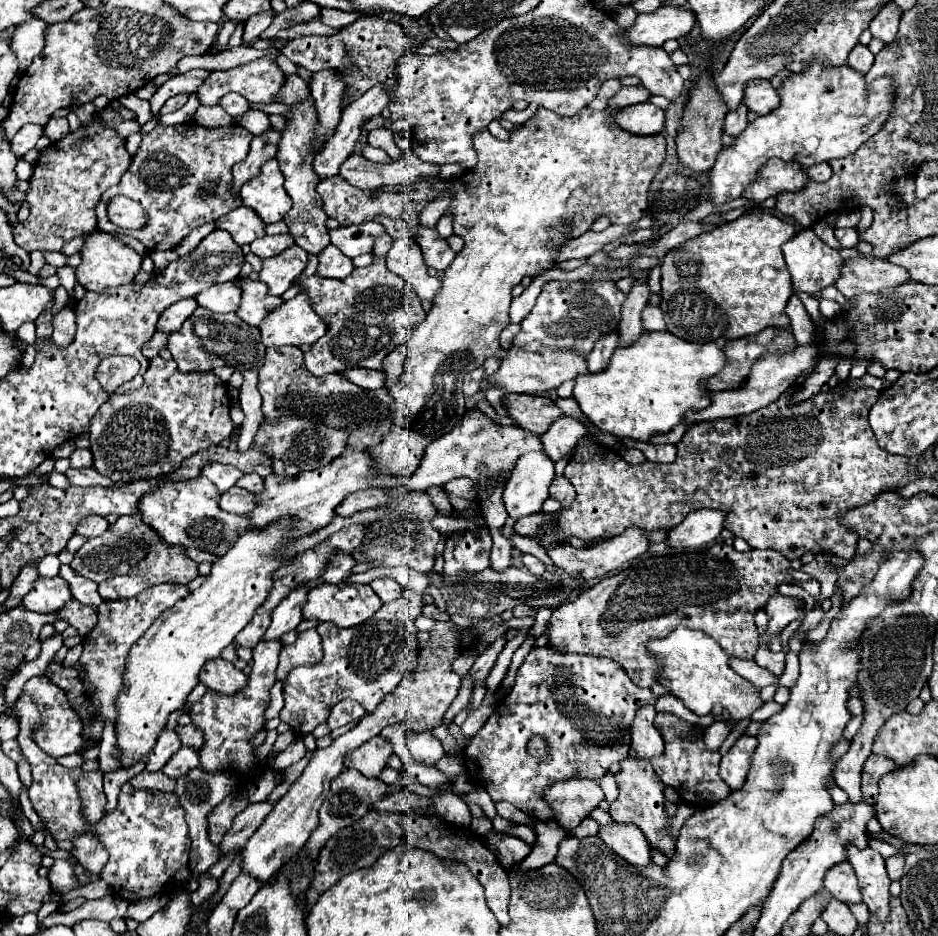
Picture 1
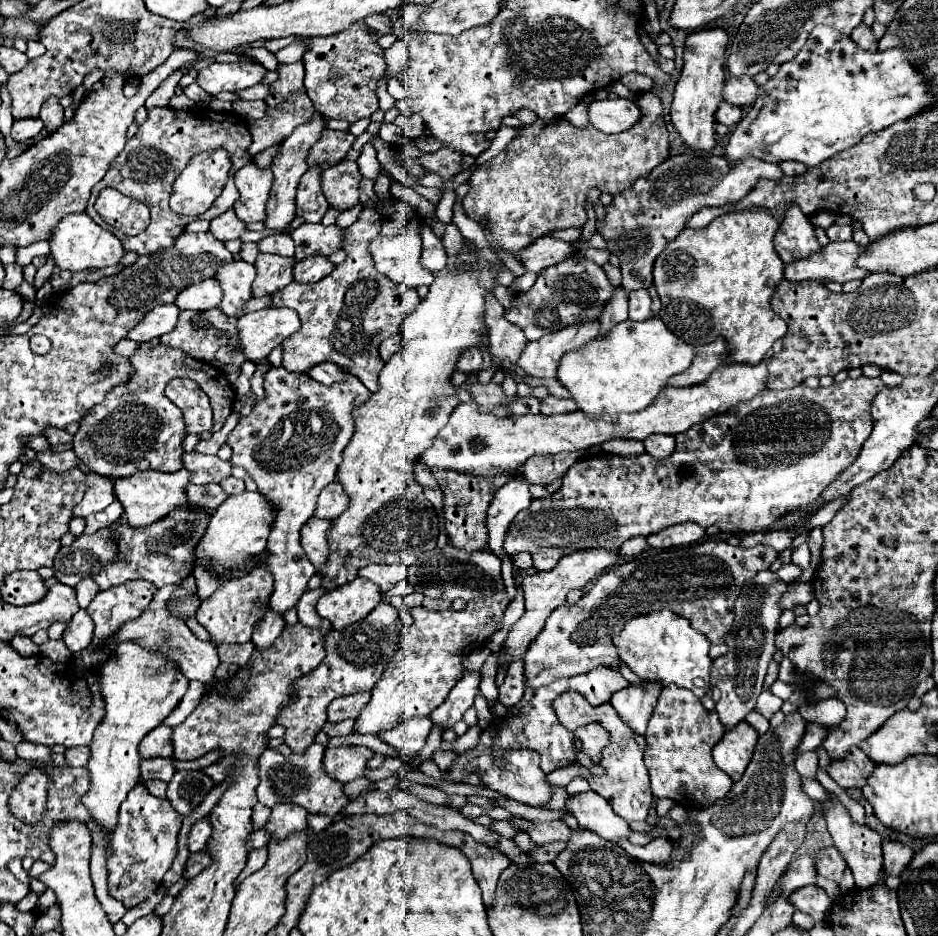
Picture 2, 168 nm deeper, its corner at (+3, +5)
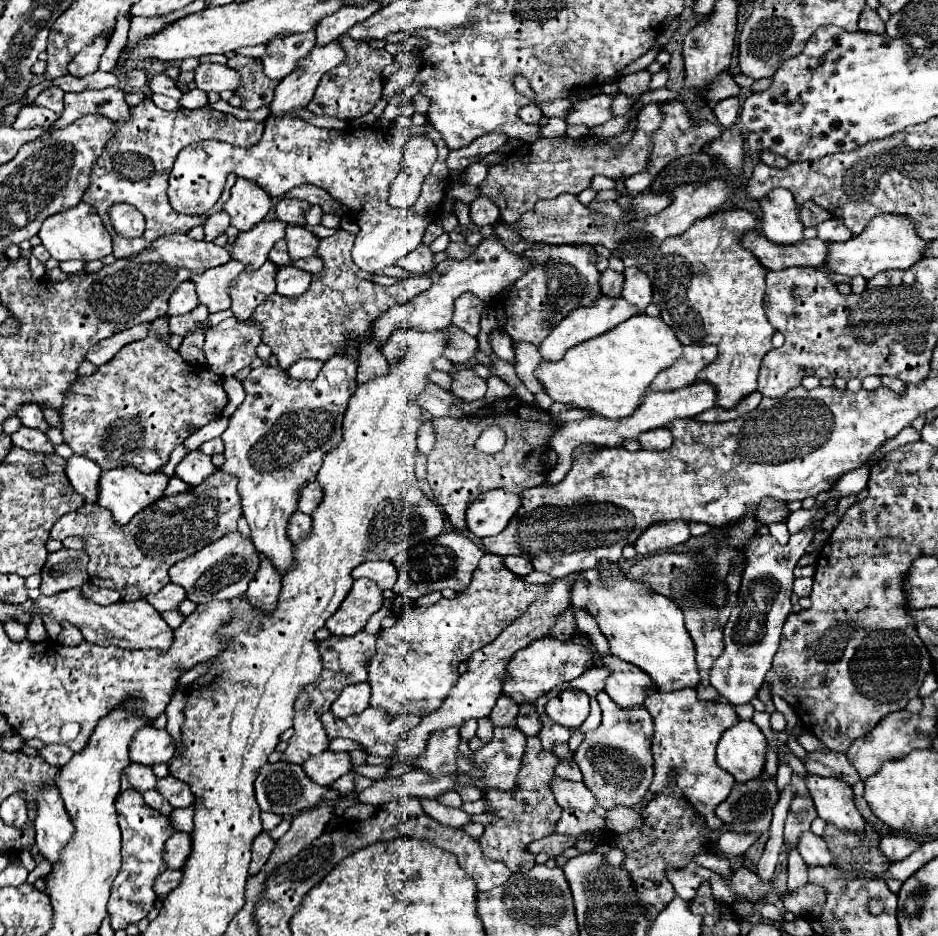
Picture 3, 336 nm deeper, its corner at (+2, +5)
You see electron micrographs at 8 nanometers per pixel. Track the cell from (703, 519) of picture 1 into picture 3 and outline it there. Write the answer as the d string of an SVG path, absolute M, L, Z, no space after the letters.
M660 521L660 525L652 525L646 529L634 543L636 553L654 555L658 551L676 547L690 539L690 527L686 521Z

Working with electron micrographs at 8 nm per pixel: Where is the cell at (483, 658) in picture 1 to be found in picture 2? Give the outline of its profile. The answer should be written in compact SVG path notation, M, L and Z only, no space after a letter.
M479 669L465 671L465 675L451 689L445 703L439 705L431 713L431 721L435 725L441 725L443 729L453 727L463 717L463 713L473 705L473 697L479 689L479 681L481 681L481 671Z

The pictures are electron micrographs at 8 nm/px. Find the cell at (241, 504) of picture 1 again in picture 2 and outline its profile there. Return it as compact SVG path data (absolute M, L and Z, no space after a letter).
M187 485L187 497L191 505L201 505L205 511L215 511L229 495L221 485Z

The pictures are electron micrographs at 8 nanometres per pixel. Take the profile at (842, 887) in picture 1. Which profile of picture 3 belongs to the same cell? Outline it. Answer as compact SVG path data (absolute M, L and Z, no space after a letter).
M804 831L800 835L800 843L796 843L802 859L806 865L832 865L832 855L822 837L814 835L812 831Z

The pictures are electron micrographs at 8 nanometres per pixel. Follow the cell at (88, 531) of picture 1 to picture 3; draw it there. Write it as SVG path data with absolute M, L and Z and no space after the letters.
M72 455L66 459L64 471L76 493L84 495L86 503L94 503L98 497L98 479L102 469L94 461L88 461L86 457Z

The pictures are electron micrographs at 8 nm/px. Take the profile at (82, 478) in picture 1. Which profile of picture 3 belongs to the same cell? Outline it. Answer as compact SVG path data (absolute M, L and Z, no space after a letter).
M20 427L10 437L12 437L14 445L28 449L28 451L38 451L38 453L52 453L54 451L54 445L48 441L48 437L44 433L40 433L40 429Z

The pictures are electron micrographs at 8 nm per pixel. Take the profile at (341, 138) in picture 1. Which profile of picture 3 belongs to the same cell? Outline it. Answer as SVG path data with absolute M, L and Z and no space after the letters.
M282 199L276 205L276 219L286 223L286 225L298 225L304 227L304 213L310 207L310 203L306 201L296 201L296 199Z

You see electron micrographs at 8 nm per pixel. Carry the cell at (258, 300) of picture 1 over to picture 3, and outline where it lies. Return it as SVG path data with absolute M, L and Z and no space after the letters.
M228 261L226 265L212 267L206 273L190 277L192 283L196 285L198 301L204 303L210 313L228 309L230 307L228 287L242 273L242 269L244 265L240 261Z

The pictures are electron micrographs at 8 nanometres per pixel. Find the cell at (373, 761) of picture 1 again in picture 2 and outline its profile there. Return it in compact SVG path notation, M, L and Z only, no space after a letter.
M347 745L347 747L335 747L327 749L323 757L323 767L331 777L337 781L353 781L361 777L367 769L367 761L373 757L373 751L369 747L359 745Z

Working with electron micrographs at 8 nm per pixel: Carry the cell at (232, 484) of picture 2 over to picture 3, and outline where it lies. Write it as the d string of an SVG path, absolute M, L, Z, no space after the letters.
M216 469L216 473L206 477L198 487L188 489L188 493L160 497L156 505L144 509L144 515L136 517L128 525L116 525L106 509L86 503L78 511L60 517L60 521L56 521L50 531L50 537L82 537L84 551L90 557L90 583L96 587L118 591L124 601L138 601L170 583L168 569L176 561L182 561L184 557L204 549L212 541L236 531L236 523L242 517L236 485L236 477L224 473L222 469Z

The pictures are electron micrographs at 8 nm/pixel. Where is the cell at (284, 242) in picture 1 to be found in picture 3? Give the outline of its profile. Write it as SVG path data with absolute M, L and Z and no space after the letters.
M280 239L280 241L272 247L272 251L268 253L268 259L270 259L274 265L278 265L278 267L290 265L290 257L288 257L288 253L286 253L286 241L284 241L284 239Z

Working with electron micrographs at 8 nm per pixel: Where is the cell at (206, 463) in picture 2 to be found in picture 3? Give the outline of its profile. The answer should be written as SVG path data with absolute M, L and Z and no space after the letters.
M190 451L176 467L176 475L190 487L196 487L204 481L204 477L208 477L210 473L214 473L216 467L212 465L210 457L200 453L200 451Z

